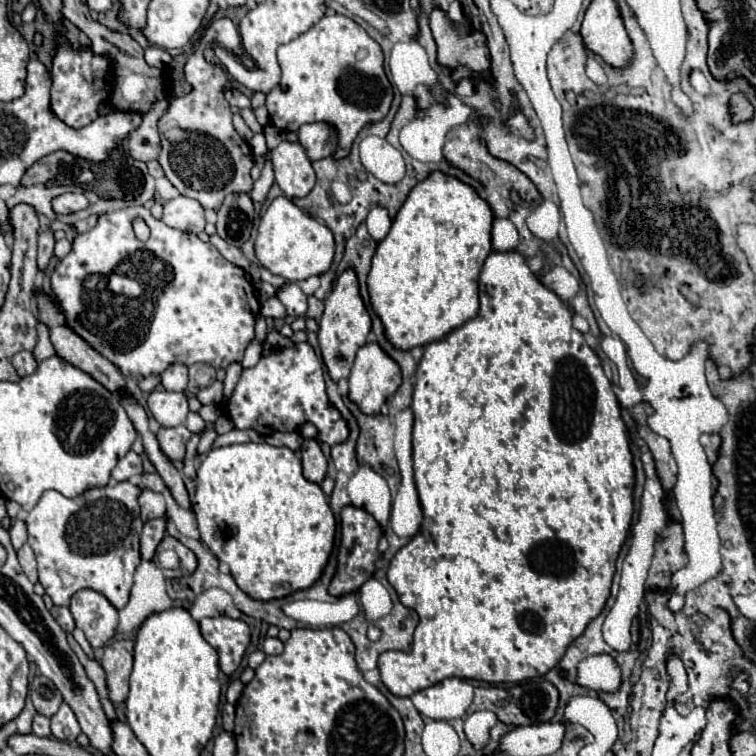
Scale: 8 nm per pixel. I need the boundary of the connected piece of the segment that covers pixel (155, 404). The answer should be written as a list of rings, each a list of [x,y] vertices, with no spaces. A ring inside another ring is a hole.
[[[154,389],[148,395],[148,409],[162,427],[176,427],[188,415],[188,399],[184,393]]]

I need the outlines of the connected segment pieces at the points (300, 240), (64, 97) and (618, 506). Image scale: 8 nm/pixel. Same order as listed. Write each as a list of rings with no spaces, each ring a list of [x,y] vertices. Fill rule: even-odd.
[[[276,197],[260,219],[254,251],[262,267],[270,273],[284,277],[286,281],[302,281],[330,269],[334,257],[334,237],[322,221],[298,209],[290,199]]]
[[[56,35],[56,53],[52,59],[52,89],[50,89],[50,111],[66,125],[78,129],[86,127],[94,117],[98,117],[100,101],[106,101],[110,89],[114,87],[114,69],[110,55],[98,55],[90,47],[80,45],[78,49],[66,39],[66,35]]]
[[[492,251],[488,255],[480,273],[480,311],[474,319],[424,347],[424,357],[416,369],[412,411],[414,483],[418,489],[424,523],[410,543],[404,545],[390,561],[388,583],[396,589],[402,605],[414,609],[420,615],[420,623],[414,631],[414,647],[410,651],[384,651],[378,657],[382,683],[396,697],[410,697],[418,693],[418,689],[426,689],[448,677],[476,679],[486,683],[518,683],[524,679],[542,677],[564,657],[568,645],[584,633],[586,625],[600,615],[606,599],[610,597],[616,559],[632,527],[636,471],[630,449],[630,433],[622,419],[620,403],[612,391],[612,383],[602,371],[598,355],[588,347],[584,335],[572,325],[572,309],[552,289],[538,281],[522,253]]]

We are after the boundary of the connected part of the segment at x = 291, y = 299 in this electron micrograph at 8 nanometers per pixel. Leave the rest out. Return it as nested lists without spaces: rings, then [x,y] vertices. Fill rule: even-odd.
[[[284,283],[280,289],[278,289],[278,299],[284,303],[286,307],[286,313],[290,317],[302,317],[306,315],[306,309],[308,309],[308,303],[306,303],[306,295],[302,293],[302,289],[296,285],[296,283]]]

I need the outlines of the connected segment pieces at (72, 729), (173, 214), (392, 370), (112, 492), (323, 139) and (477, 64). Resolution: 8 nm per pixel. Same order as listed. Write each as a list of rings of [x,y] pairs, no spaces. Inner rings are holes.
[[[62,703],[60,709],[52,715],[52,735],[60,741],[76,741],[76,737],[82,733],[78,719],[74,715],[74,711],[70,709],[70,705]]]
[[[182,195],[164,203],[162,221],[172,229],[180,229],[184,233],[194,233],[194,235],[202,233],[206,225],[202,205],[196,199]]]
[[[372,341],[368,345],[364,345],[362,349],[358,349],[356,353],[356,361],[354,361],[354,367],[350,371],[350,377],[348,377],[348,385],[350,385],[350,399],[368,415],[376,415],[382,407],[382,403],[392,395],[396,393],[396,389],[400,387],[402,383],[402,371],[398,369],[398,363],[388,355],[384,353],[384,349]]]
[[[128,481],[88,489],[74,499],[58,491],[46,491],[26,515],[28,545],[38,561],[40,583],[54,605],[68,607],[70,597],[80,589],[102,593],[118,611],[128,603],[132,577],[140,563],[142,519],[138,493],[140,487]]]
[[[324,123],[302,125],[298,131],[298,141],[304,147],[310,161],[320,161],[332,155],[336,143],[336,131],[334,127],[328,127]]]
[[[434,9],[430,15],[432,35],[438,43],[438,63],[454,71],[458,65],[466,65],[480,77],[488,77],[490,57],[486,51],[486,39],[482,33],[470,33],[468,23],[458,31],[452,29],[444,11]]]

